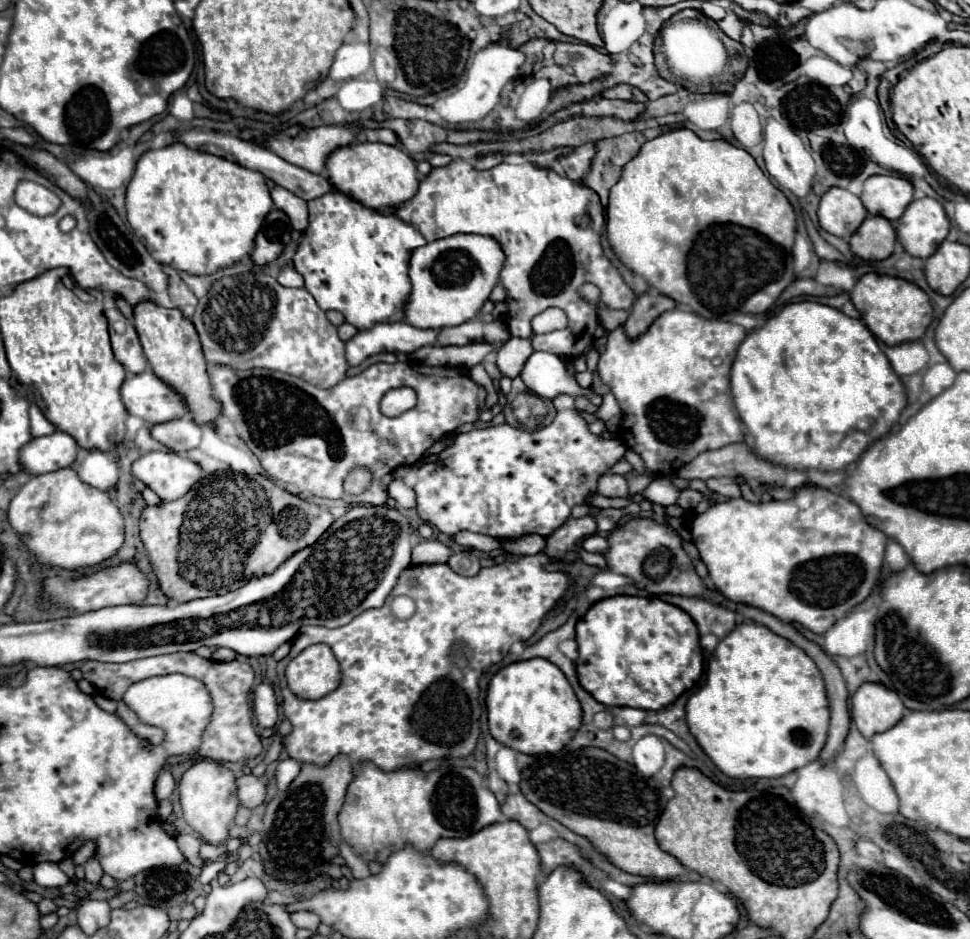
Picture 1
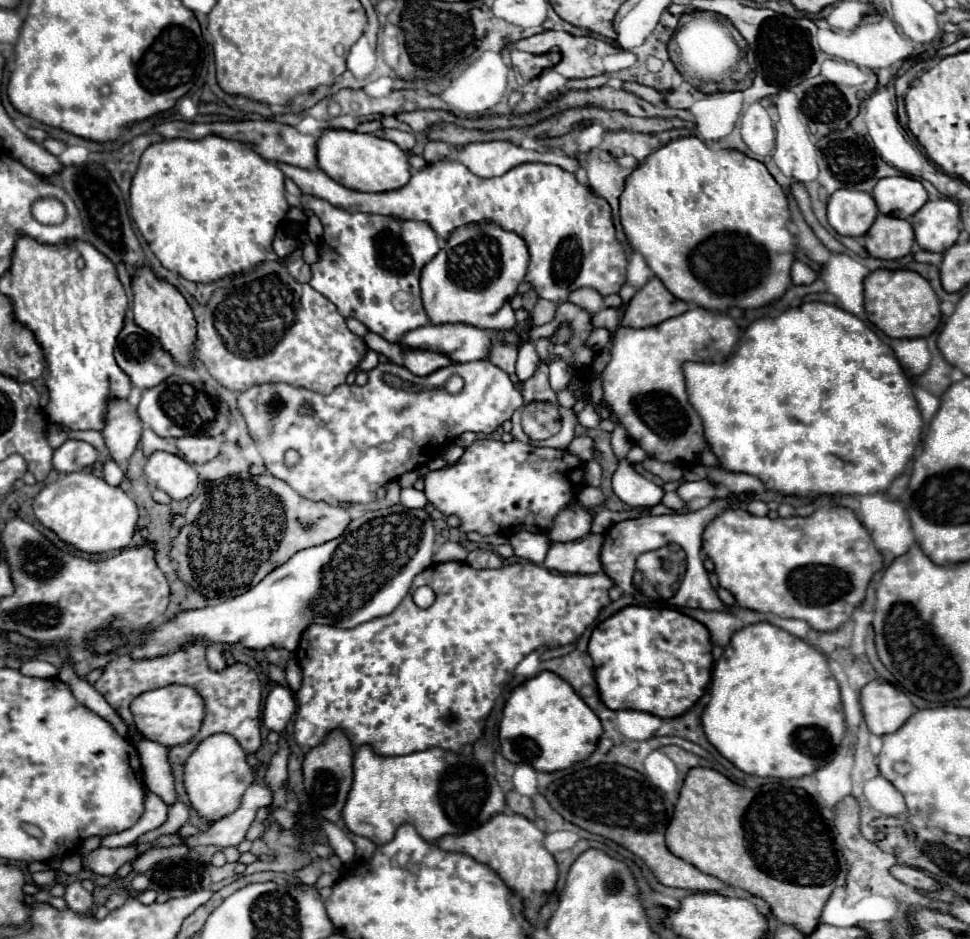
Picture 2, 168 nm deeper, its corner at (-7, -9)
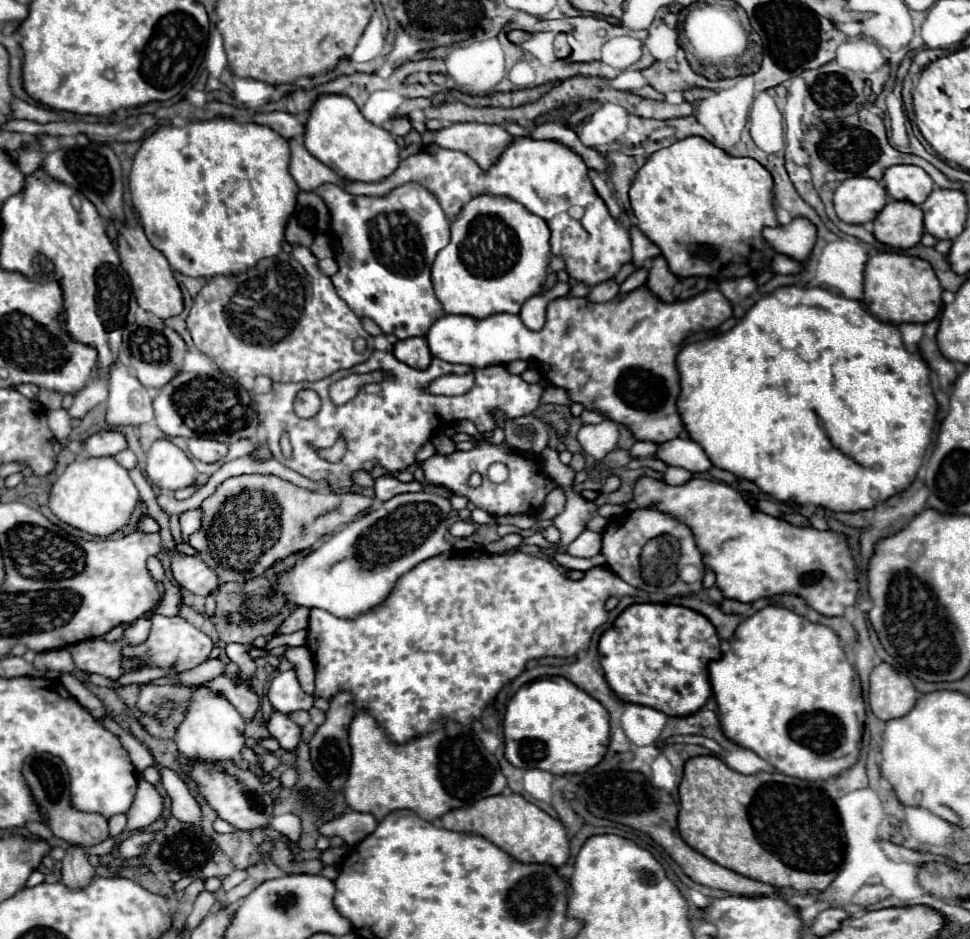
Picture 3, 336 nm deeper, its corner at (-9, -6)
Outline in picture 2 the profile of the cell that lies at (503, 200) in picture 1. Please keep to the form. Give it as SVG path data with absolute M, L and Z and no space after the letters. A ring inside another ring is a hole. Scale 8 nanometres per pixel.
M446 158L440 162L434 162L432 166L424 166L422 170L412 170L410 182L404 188L392 190L392 192L358 192L350 190L330 176L326 176L320 168L316 170L304 170L290 164L278 164L280 170L292 178L304 194L312 194L318 198L328 200L330 204L344 208L348 212L370 212L370 214L386 214L396 216L402 220L424 220L428 222L434 232L446 240L450 232L458 226L470 224L470 222L484 222L494 220L506 230L514 230L528 242L530 248L530 266L526 274L526 282L534 284L534 290L540 298L552 300L552 302L566 302L568 294L576 288L594 288L600 294L618 294L622 284L626 282L626 254L622 244L616 238L616 228L612 222L610 206L604 198L598 198L588 186L580 184L572 172L562 170L554 164L542 164L542 162L524 162L508 170L504 176L498 178L480 178L472 174L464 164Z

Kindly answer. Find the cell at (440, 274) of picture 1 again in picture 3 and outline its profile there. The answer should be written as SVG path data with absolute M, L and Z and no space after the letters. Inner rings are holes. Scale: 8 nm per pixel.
M480 195L462 207L450 229L450 243L436 255L436 261L432 263L432 285L446 313L470 315L476 319L484 319L494 313L516 315L528 297L544 289L546 267L550 261L550 231L540 217L534 217L516 201L510 201L508 197Z

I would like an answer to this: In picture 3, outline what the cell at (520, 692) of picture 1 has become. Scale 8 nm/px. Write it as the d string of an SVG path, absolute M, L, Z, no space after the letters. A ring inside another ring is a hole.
M544 677L522 685L504 715L506 759L520 769L542 769L552 775L582 773L604 757L608 735L606 709L564 677Z

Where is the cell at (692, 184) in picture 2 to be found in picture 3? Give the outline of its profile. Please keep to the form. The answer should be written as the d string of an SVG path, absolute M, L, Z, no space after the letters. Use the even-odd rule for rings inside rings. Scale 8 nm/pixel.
M686 137L682 141L676 141L674 145L670 147L664 147L660 149L658 153L652 153L648 157L648 161L640 167L640 171L636 173L634 177L634 183L630 187L630 207L632 207L632 213L636 215L636 225L638 229L662 251L662 257L668 261L668 267L670 271L676 275L676 277L708 277L710 281L714 283L722 283L722 281L728 281L728 279L740 279L740 277L758 277L764 269L770 267L770 261L772 257L776 255L776 251L764 241L762 237L762 229L764 227L778 227L778 219L776 219L776 211L774 211L774 179L772 175L768 173L768 169L764 165L760 165L756 159L750 159L750 157L732 157L728 155L724 149L712 145L710 141L706 141L704 137Z

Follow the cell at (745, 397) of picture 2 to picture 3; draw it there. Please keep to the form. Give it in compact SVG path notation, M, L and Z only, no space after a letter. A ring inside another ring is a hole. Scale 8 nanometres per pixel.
M820 287L776 289L772 295L760 299L756 305L752 305L748 309L748 313L744 315L744 319L732 331L706 339L706 341L688 343L682 349L682 353L678 353L676 365L678 365L678 371L682 365L682 373L680 373L682 375L680 377L682 401L678 399L678 411L682 413L682 421L690 433L690 439L702 445L702 449L706 451L706 455L714 463L714 467L730 471L736 477L754 481L764 493L768 493L774 499L784 501L784 503L794 503L794 505L812 503L812 505L826 507L832 511L872 509L876 501L884 501L884 499L900 493L902 489L906 489L912 483L918 467L922 465L926 447L930 445L930 431L934 427L934 417L936 417L938 405L936 405L936 399L934 399L934 393L932 393L932 387L928 381L930 371L928 371L926 363L922 361L922 357L916 353L908 353L908 349L902 345L898 327L878 321L876 317L866 313L866 309L862 309L862 305L858 301L850 301L850 299L832 295L830 291L820 289Z

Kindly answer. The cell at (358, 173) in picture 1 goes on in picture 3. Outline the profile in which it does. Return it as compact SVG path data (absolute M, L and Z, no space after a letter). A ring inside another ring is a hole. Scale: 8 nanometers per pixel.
M326 95L314 103L306 123L304 145L338 177L348 181L382 181L390 177L400 165L400 147L394 137L382 127L366 121L350 97Z

